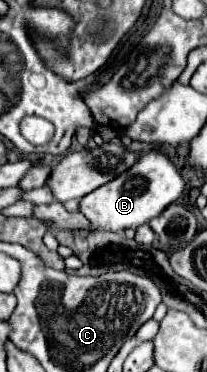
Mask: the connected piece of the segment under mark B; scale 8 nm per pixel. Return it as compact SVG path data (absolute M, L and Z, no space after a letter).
M148 151L126 173L82 197L80 211L92 221L94 227L104 231L124 231L128 227L136 229L160 215L170 203L178 201L184 187L186 183L170 157L162 151Z

